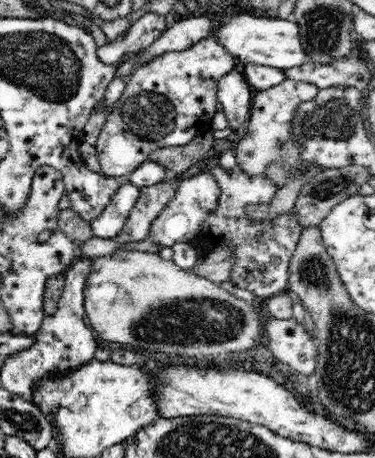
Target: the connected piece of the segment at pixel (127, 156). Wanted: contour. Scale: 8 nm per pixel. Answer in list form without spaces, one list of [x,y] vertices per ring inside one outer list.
[[[211,35],[207,38],[201,38],[197,44],[193,44],[189,49],[164,52],[163,54],[155,56],[155,58],[147,62],[147,64],[143,64],[143,66],[137,68],[136,72],[127,78],[125,90],[123,90],[121,98],[117,100],[115,104],[113,104],[110,111],[106,114],[102,131],[96,140],[96,155],[100,164],[100,169],[102,170],[102,174],[120,179],[127,178],[130,172],[133,172],[133,170],[135,170],[140,164],[143,164],[143,162],[148,160],[148,156],[152,150],[157,150],[157,148],[165,148],[167,146],[185,146],[196,136],[203,136],[203,134],[206,132],[210,132],[212,130],[211,120],[213,120],[213,116],[215,116],[215,113],[217,112],[217,88],[219,80],[221,80],[221,78],[226,76],[229,72],[232,72],[234,70],[233,66],[235,66],[234,56],[231,56],[231,53],[227,52],[226,48],[223,48],[218,43],[218,40],[214,37],[214,35]]]

